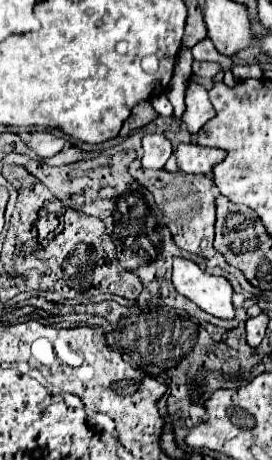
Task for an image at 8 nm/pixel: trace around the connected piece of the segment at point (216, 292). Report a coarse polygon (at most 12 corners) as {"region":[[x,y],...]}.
{"region":[[175,258],[173,286],[211,316],[231,320],[227,278]]}

